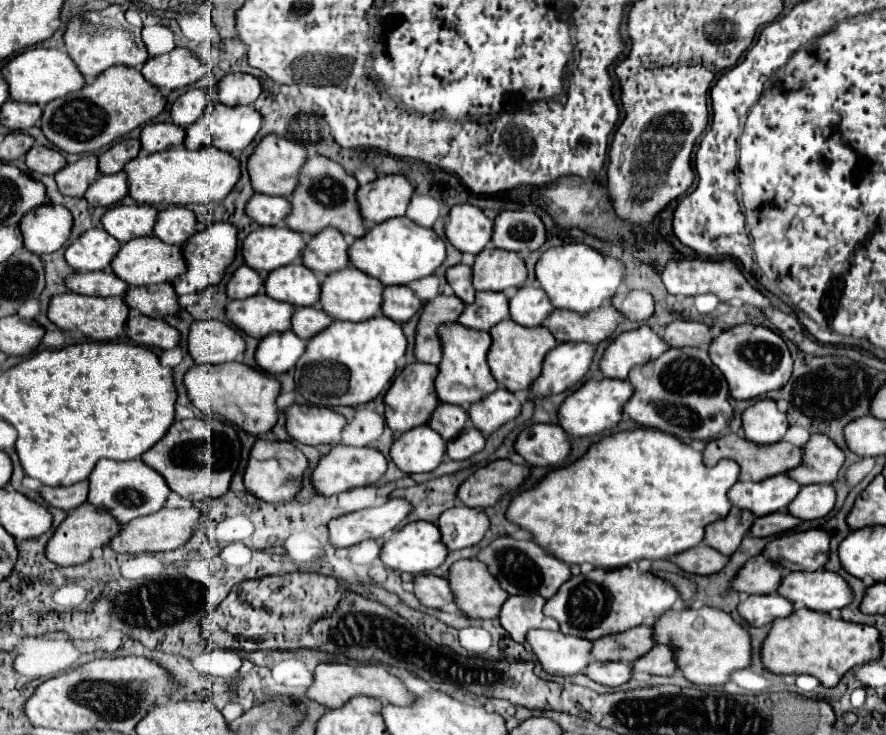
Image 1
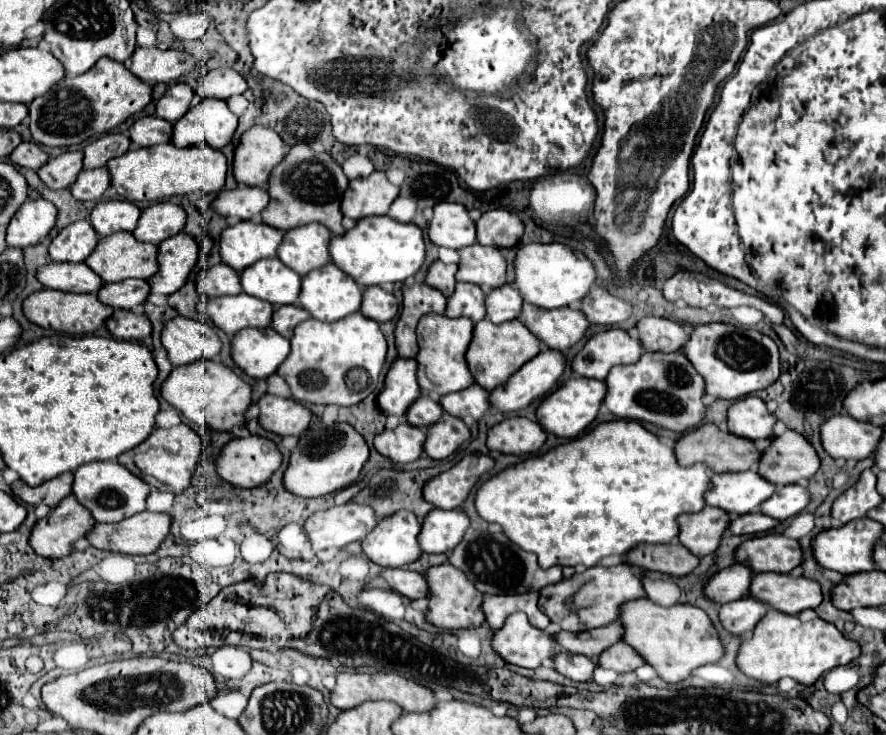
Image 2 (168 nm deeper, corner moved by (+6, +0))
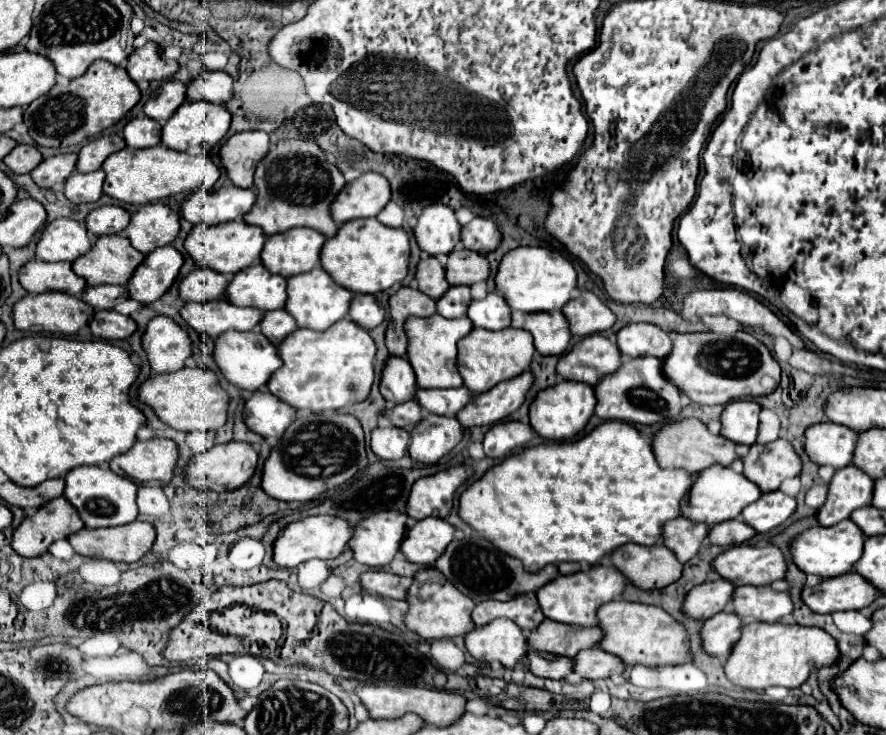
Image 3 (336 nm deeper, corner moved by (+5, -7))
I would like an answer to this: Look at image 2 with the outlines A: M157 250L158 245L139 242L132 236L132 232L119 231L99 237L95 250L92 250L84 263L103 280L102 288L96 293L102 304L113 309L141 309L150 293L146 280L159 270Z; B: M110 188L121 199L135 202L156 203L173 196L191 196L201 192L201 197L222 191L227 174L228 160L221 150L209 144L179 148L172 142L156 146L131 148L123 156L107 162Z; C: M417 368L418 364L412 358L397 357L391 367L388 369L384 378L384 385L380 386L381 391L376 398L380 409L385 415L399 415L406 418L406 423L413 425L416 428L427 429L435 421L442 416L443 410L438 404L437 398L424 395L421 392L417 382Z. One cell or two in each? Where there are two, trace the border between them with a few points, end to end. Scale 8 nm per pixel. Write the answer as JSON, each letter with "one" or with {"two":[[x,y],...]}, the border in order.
{"A":{"two":[[145,281],[141,278],[127,278],[104,283]]},"B":"one","C":{"two":[[421,392],[406,409],[404,415]]}}

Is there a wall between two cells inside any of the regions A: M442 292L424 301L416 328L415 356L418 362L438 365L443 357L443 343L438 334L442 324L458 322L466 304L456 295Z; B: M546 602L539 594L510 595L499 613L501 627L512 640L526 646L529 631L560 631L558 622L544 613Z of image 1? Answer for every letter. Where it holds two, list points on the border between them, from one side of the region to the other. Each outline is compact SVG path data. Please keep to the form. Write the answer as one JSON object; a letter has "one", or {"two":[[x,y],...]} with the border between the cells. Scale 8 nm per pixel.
{"A":"one","B":"one"}

